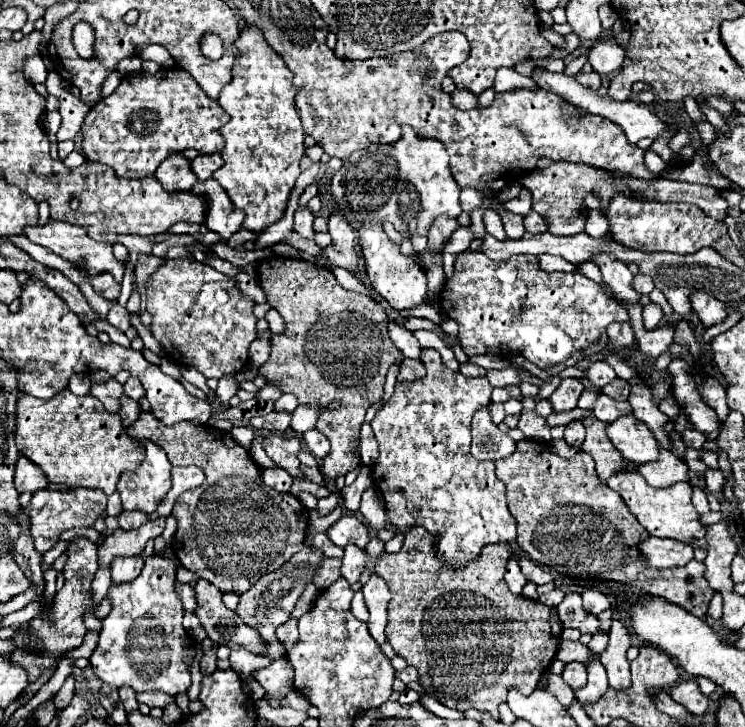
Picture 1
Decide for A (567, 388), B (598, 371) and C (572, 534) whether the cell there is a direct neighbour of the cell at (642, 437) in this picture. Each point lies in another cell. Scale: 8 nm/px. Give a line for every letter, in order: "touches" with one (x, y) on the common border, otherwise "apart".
A: apart
B: apart
C: apart

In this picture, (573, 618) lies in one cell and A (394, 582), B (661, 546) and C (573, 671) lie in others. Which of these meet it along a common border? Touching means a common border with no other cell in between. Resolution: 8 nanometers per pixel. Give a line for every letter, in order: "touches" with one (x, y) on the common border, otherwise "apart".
A: touches (559, 617)
B: apart
C: apart

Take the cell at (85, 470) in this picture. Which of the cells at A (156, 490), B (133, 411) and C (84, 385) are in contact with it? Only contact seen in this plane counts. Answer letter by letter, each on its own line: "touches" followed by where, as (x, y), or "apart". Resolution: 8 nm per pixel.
A: touches (133, 469)
B: touches (121, 420)
C: touches (76, 394)

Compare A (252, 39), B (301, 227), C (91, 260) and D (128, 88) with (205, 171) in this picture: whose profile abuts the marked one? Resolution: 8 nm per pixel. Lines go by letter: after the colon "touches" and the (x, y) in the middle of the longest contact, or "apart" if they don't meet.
A: touches (221, 166)
B: apart
C: apart
D: touches (210, 153)

